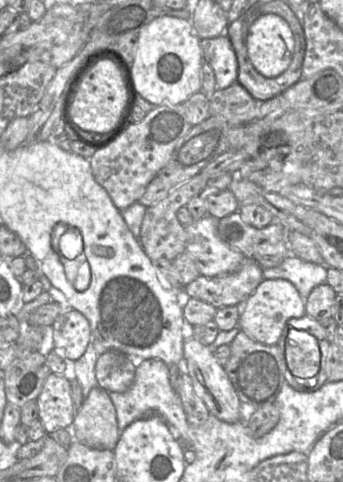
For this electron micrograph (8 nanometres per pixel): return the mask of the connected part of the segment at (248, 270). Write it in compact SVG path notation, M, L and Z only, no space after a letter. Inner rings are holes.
M244 257L236 271L214 277L199 275L185 286L185 291L189 297L219 309L246 302L263 280L263 268L256 261Z

